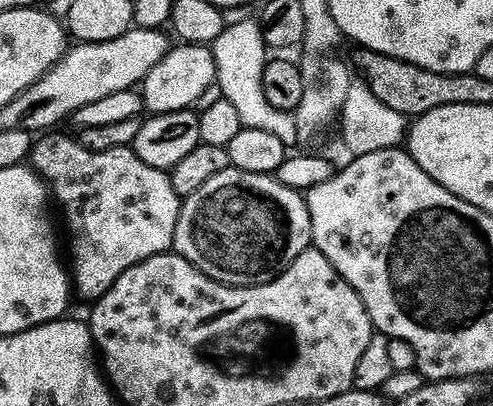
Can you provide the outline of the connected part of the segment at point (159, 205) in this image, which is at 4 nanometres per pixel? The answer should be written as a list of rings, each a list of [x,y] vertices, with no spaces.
[[[41,135],[34,140],[31,150],[31,168],[33,172],[41,176],[41,180],[51,190],[52,196],[61,204],[61,209],[65,212],[65,225],[69,228],[69,233],[73,236],[73,265],[71,261],[71,281],[83,296],[88,299],[96,299],[101,297],[107,291],[107,287],[111,287],[111,283],[119,275],[123,275],[123,271],[127,271],[127,267],[131,267],[135,263],[139,263],[143,259],[147,259],[156,253],[167,253],[172,250],[173,236],[175,235],[175,223],[179,219],[179,211],[181,210],[182,198],[177,196],[175,187],[171,183],[169,173],[163,169],[156,169],[147,163],[143,163],[143,159],[139,159],[139,155],[135,155],[132,147],[115,147],[107,151],[95,151],[82,145],[76,136],[73,137],[49,137],[53,135]]]

